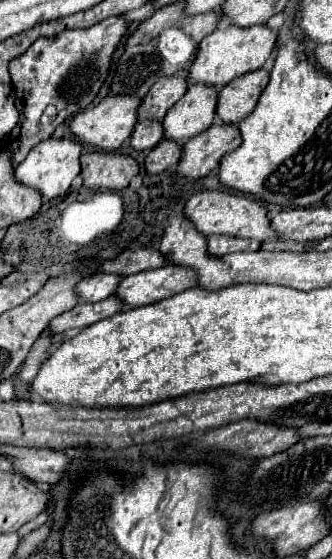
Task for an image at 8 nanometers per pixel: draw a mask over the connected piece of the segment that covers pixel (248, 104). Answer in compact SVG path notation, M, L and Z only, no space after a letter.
M260 68L224 86L218 92L218 106L216 106L218 120L222 120L224 124L238 124L240 120L244 120L258 104L258 98L266 88L268 80L270 72Z

